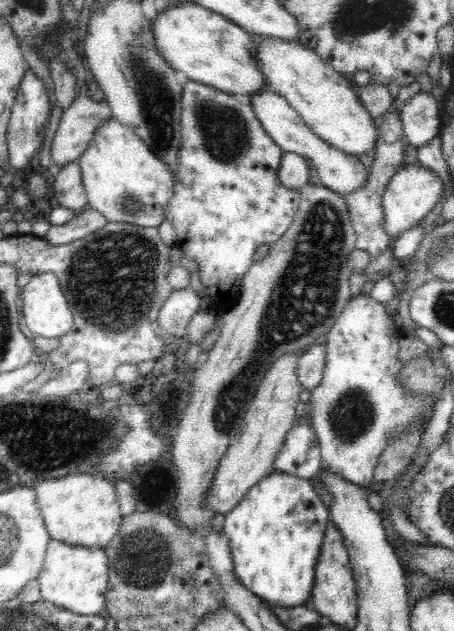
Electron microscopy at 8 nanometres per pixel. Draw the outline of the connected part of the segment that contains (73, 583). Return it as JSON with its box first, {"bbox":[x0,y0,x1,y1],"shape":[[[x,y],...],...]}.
{"bbox":[37,540,108,615],"shape":[[[50,540],[44,563],[37,577],[41,598],[64,610],[81,615],[97,615],[106,603],[108,567],[103,548],[85,548]]]}

